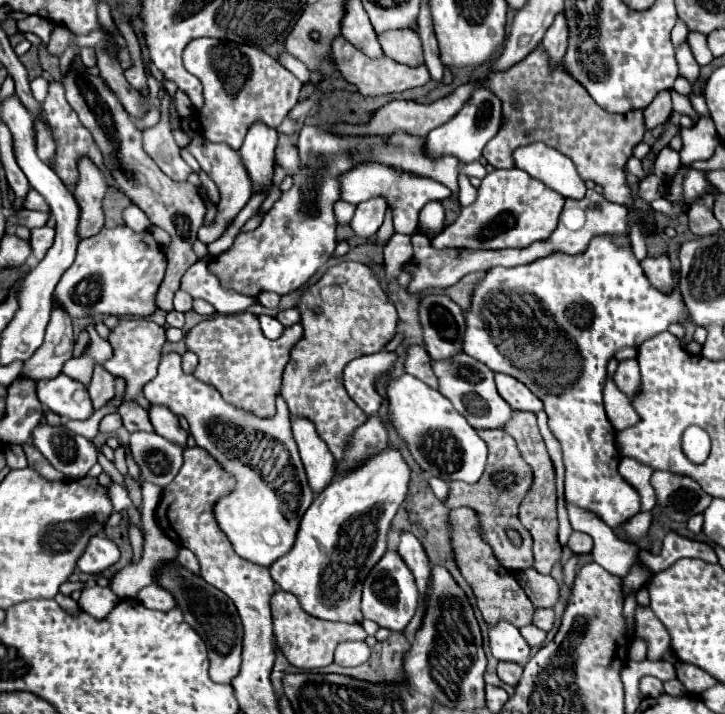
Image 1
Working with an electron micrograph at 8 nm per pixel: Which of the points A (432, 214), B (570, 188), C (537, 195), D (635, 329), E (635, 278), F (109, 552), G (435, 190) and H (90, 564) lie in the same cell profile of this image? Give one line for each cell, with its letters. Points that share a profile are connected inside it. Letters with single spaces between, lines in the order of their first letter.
A
B
C
D E
F H
G

